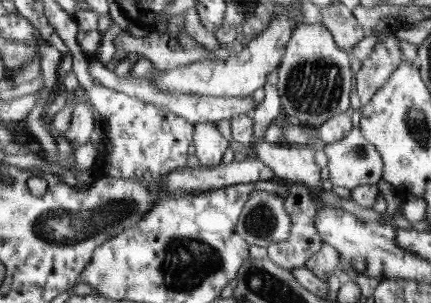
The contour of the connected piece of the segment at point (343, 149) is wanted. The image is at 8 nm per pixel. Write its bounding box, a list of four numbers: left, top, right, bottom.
[324,126,384,189]

